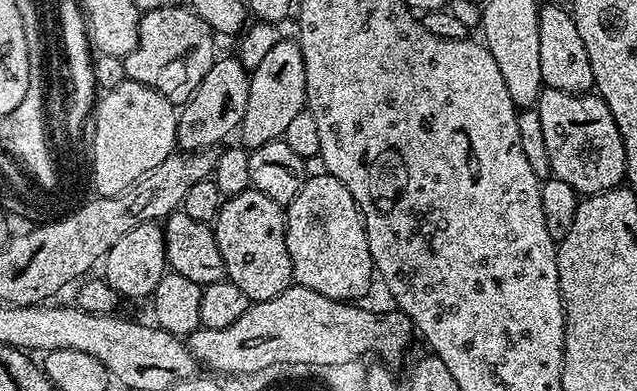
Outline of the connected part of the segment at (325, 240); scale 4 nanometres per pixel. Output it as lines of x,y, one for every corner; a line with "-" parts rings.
319,171
319,174
308,176
307,180
303,182
301,191
297,191
297,195
285,206
285,212
287,215
287,230
285,231
285,243
289,249
289,259
293,265
293,281
294,284
304,285
309,287
309,291
317,291
317,295
325,295
329,299
334,301
345,301
348,303
354,302
356,299
363,299
367,293
367,288
371,285
371,277
373,281
373,274
375,273
375,264
373,259
369,255
369,239
367,238
367,232
365,231
365,223
363,222
363,216
359,210
359,204
353,199
353,195
349,195
349,191
345,187
345,183
341,183
335,177
332,177
330,173
326,171

